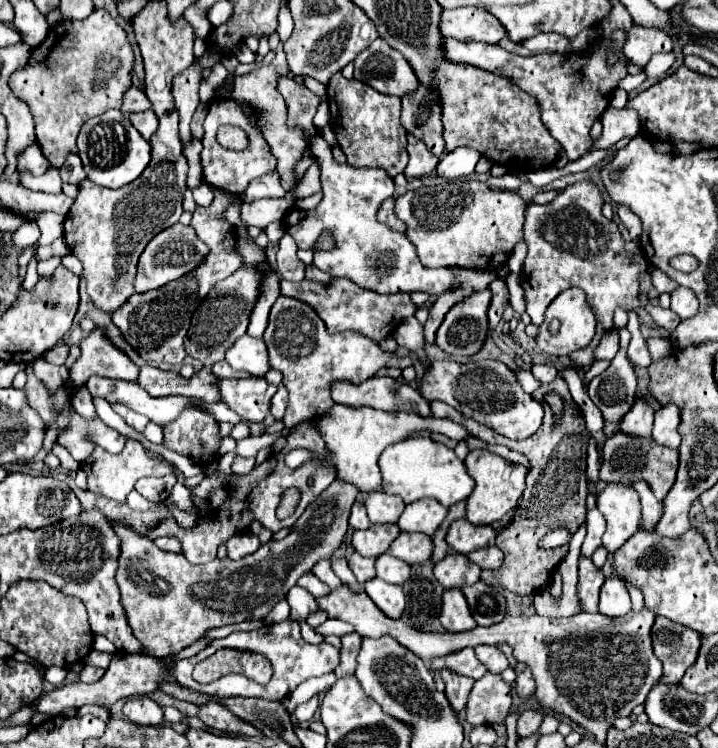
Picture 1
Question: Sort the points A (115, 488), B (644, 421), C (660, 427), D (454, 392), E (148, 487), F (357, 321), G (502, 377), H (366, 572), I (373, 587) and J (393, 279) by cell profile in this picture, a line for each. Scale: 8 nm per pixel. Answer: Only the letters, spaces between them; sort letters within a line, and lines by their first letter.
A
B
C
D G
E
F
H
I
J

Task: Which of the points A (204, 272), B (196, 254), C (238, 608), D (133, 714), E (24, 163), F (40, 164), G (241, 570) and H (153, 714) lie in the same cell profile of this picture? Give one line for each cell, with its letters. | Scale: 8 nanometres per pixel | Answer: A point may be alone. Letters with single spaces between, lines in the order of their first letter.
A
B
C G
D H
E F

